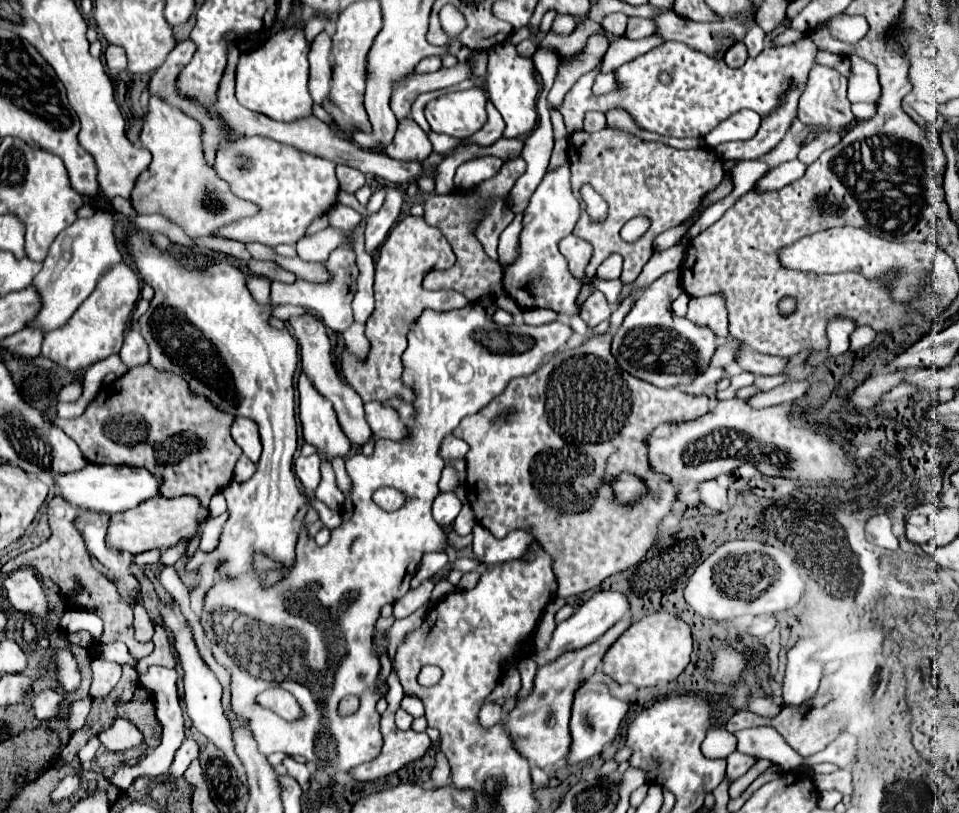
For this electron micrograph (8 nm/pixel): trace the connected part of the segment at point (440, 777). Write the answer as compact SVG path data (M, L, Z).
M437 750L437 766L435 770L431 772L431 780L433 780L433 786L435 788L441 788L447 784L447 778L449 778L449 764L447 764L447 758L441 754L441 750Z

